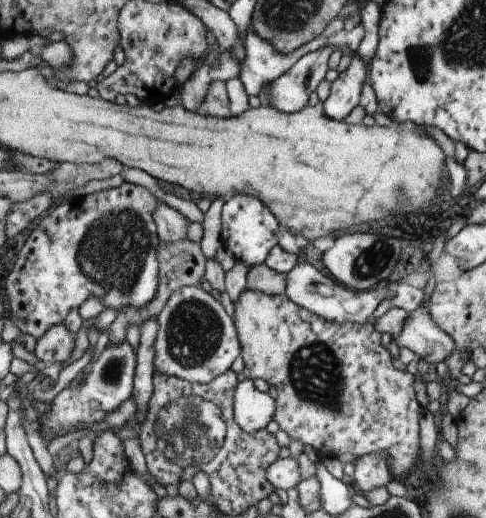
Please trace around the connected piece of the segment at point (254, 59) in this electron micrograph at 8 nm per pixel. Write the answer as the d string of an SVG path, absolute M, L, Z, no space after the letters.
M251 21L249 31L247 31L247 37L245 37L245 41L247 41L247 61L243 63L243 71L241 71L239 77L245 81L245 91L247 91L247 95L255 95L255 97L259 97L263 89L267 89L275 79L279 79L279 77L283 77L285 73L289 73L289 71L291 71L291 69L293 69L293 67L295 67L305 55L309 55L309 53L313 53L313 51L319 51L319 49L323 49L323 47L341 49L343 45L347 45L347 47L351 49L351 53L357 53L359 45L363 45L365 37L367 37L367 29L365 29L365 25L359 23L353 31L341 31L341 33L337 33L337 35L333 35L333 37L327 37L327 39L325 39L325 37L319 37L319 39L315 39L313 43L307 43L305 47L297 49L295 53L285 55L285 53L277 51L275 45L273 45L271 41L263 39L263 37L257 33L257 27L255 27L253 21Z

